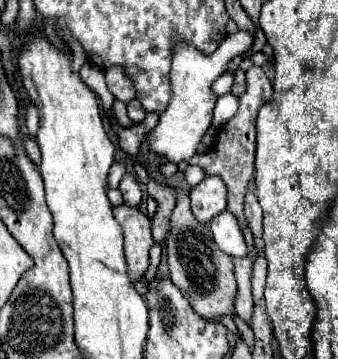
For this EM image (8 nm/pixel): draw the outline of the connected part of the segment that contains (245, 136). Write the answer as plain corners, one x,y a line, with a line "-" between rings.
254,65
246,71
246,81
248,87
244,91
244,95
240,95
240,109
238,113
220,129
216,145
202,153
202,155
194,155
188,165
198,165
204,169
206,177
210,175
218,175
226,187
228,187
228,211
238,219
240,229
244,231
248,227
248,219
244,215
244,197
248,191
248,183
254,179
254,149
256,149
256,115
260,111
260,107
272,97
272,83
266,77
264,69

